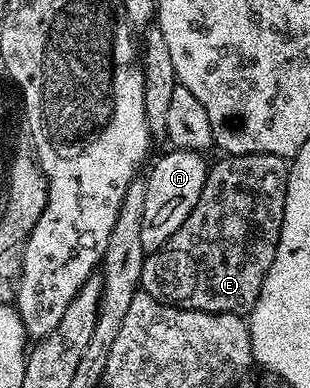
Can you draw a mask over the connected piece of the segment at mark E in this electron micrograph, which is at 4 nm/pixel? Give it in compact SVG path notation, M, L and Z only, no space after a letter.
M265 152L225 155L220 159L224 160L209 167L206 186L202 186L202 194L194 210L190 210L190 218L174 230L172 237L158 251L145 255L140 286L150 298L175 308L248 314L256 304L262 282L278 250L289 161L283 156Z

